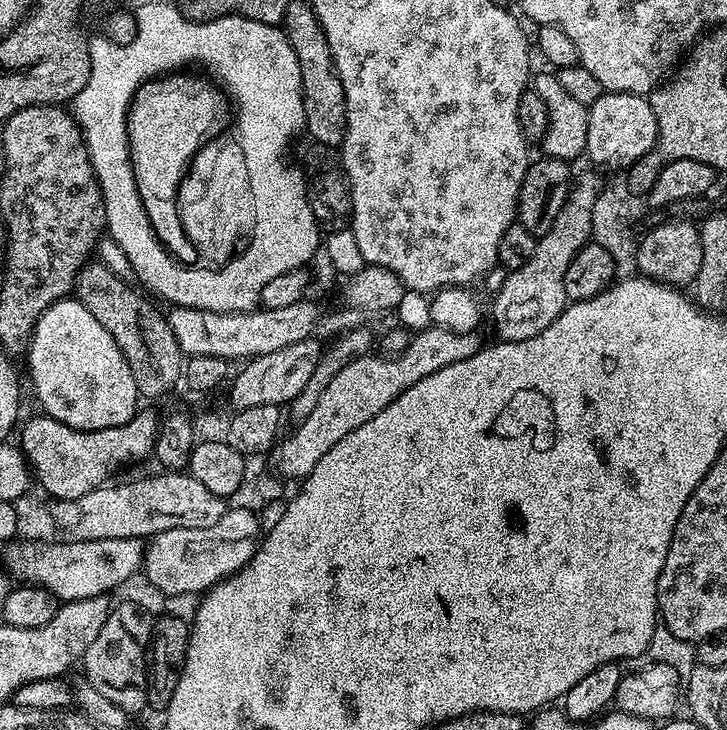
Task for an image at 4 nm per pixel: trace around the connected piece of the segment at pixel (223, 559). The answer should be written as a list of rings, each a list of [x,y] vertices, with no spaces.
[[[229,507],[214,522],[214,526],[202,526],[201,528],[179,528],[178,530],[166,530],[147,541],[144,550],[144,561],[142,572],[148,575],[148,580],[162,592],[165,597],[172,595],[190,596],[203,594],[220,583],[227,576],[239,572],[248,560],[256,553],[258,541],[262,536],[261,517],[256,512],[252,513],[248,508]]]

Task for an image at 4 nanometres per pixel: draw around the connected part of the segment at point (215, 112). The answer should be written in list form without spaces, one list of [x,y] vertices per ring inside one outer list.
[[[180,70],[144,81],[132,95],[132,104],[128,108],[128,153],[132,159],[138,198],[142,198],[146,218],[161,246],[173,260],[184,266],[195,265],[192,263],[197,263],[198,257],[196,247],[182,226],[176,201],[178,190],[197,150],[214,130],[221,127],[224,100],[226,104],[225,93],[211,79],[203,80],[200,76],[188,74]]]

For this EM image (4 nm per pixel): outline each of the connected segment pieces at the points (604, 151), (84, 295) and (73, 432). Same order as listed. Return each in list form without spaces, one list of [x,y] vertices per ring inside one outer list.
[[[605,92],[588,110],[586,156],[604,168],[627,170],[656,147],[656,115],[648,96]]]
[[[89,262],[84,265],[76,278],[74,296],[75,299],[82,302],[82,306],[86,306],[86,310],[90,310],[90,314],[94,314],[94,318],[98,318],[98,322],[102,322],[102,326],[106,326],[110,338],[114,338],[114,342],[118,342],[118,350],[122,350],[122,354],[130,366],[130,374],[134,374],[137,393],[141,397],[164,396],[176,383],[178,385],[181,383],[186,357],[178,346],[178,340],[174,338],[174,332],[170,330],[167,315],[163,311],[159,312],[151,304],[153,301],[139,287],[131,288],[130,285],[128,280],[118,278],[118,274],[110,271],[105,264]]]
[[[137,411],[130,422],[122,426],[110,426],[106,430],[78,430],[58,422],[53,416],[37,414],[19,429],[18,447],[30,465],[31,475],[52,495],[53,501],[82,498],[90,490],[105,487],[111,472],[123,464],[144,460],[153,455],[156,435],[160,432],[160,420],[152,412]]]

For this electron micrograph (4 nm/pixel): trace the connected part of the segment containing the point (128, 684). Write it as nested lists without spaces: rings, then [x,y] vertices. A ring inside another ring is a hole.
[[[120,604],[111,609],[109,617],[103,623],[98,638],[90,642],[82,661],[83,679],[98,694],[110,698],[114,706],[122,706],[130,714],[145,711],[148,708],[148,668],[146,657],[152,643],[153,617],[147,616],[136,604]]]

